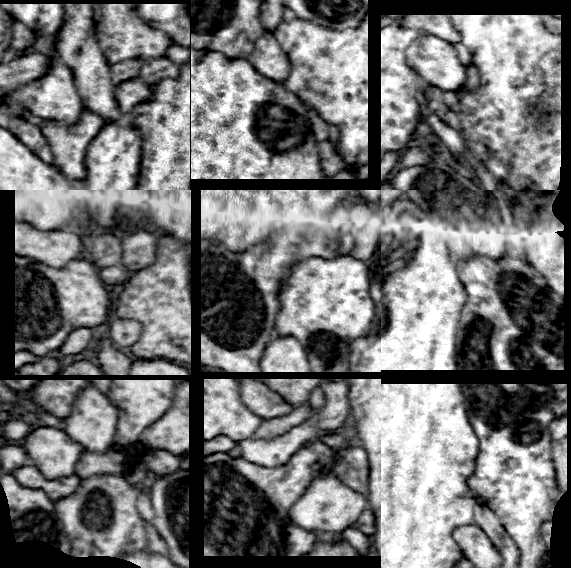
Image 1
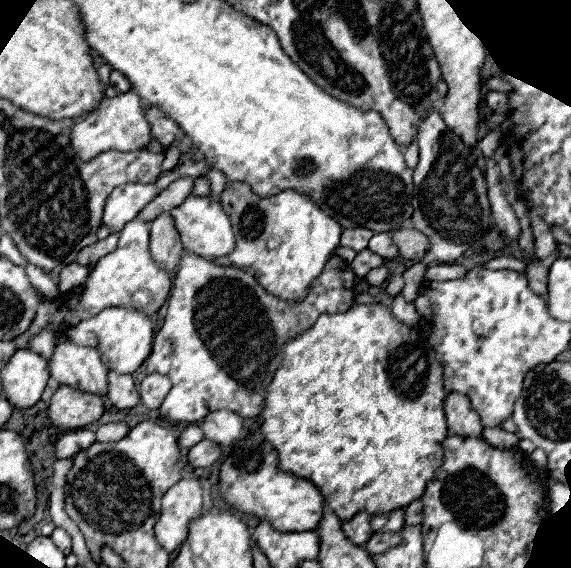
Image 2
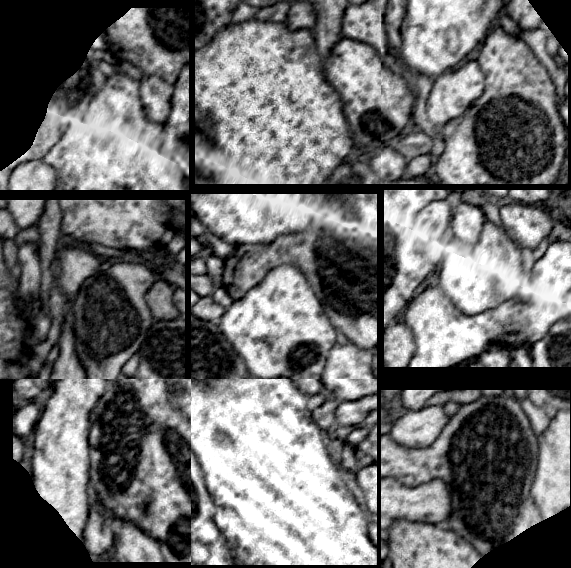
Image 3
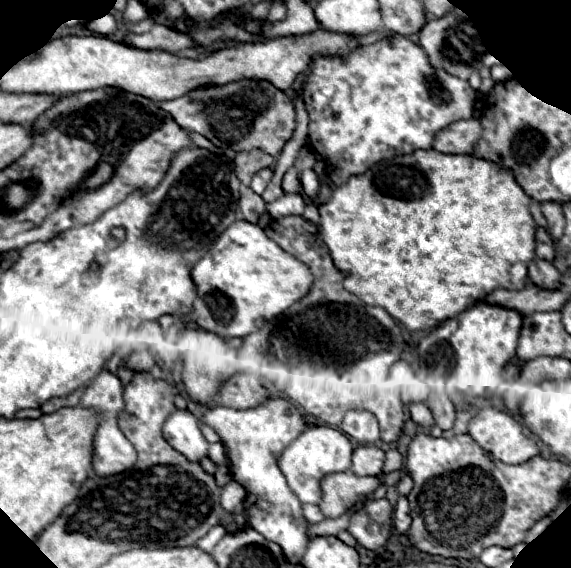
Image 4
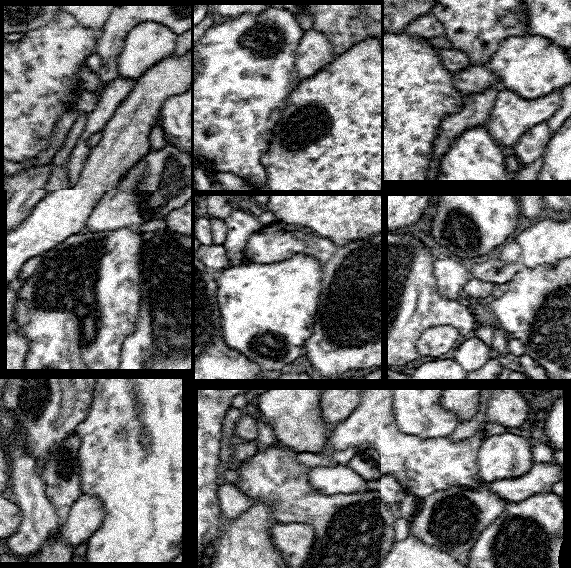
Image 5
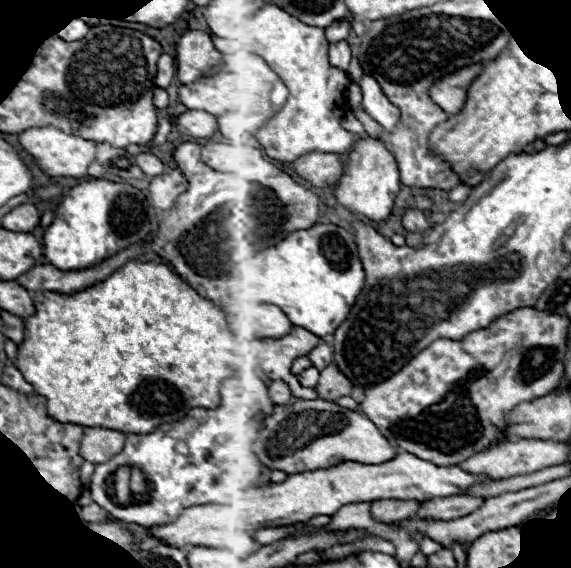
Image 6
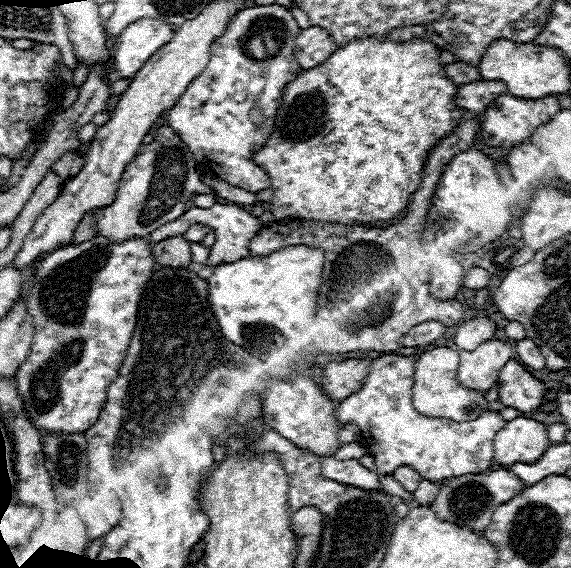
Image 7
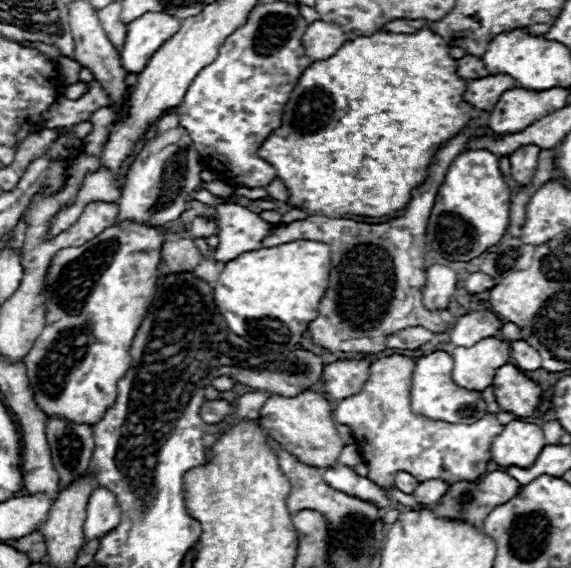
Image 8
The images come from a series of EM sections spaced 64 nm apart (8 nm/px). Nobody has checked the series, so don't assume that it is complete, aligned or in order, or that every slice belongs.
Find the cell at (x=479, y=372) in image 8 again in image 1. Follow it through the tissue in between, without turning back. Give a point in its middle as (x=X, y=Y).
(x=92, y=422)

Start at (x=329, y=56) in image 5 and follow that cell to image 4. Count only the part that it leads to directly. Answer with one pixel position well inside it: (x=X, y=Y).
(x=462, y=137)

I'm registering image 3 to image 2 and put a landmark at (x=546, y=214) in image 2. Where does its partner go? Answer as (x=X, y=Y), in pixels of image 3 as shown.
(x=19, y=274)

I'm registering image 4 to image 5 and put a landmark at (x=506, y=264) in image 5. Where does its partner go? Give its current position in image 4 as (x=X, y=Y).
(x=459, y=420)

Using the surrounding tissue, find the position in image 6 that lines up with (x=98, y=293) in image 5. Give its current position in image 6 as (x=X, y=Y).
(x=439, y=396)

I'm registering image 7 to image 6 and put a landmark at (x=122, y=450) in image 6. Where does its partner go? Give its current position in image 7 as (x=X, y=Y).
(x=290, y=61)

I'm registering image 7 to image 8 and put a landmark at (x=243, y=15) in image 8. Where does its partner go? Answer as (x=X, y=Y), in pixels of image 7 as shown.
(x=239, y=19)

